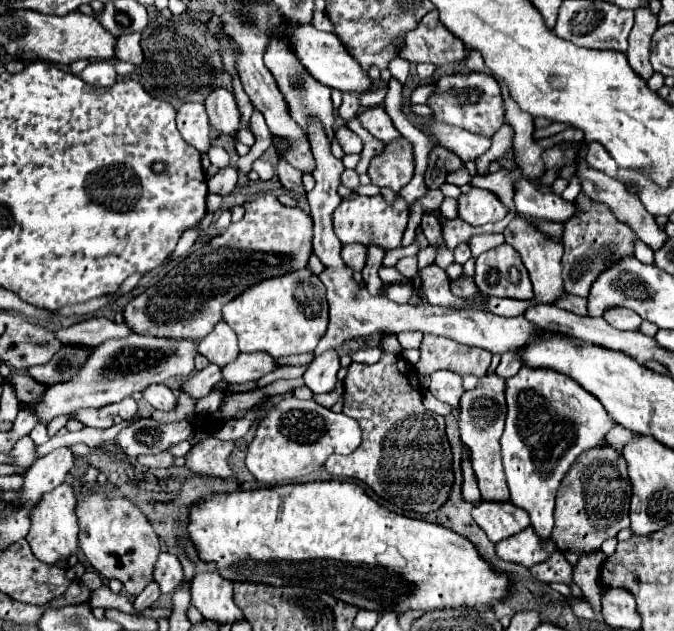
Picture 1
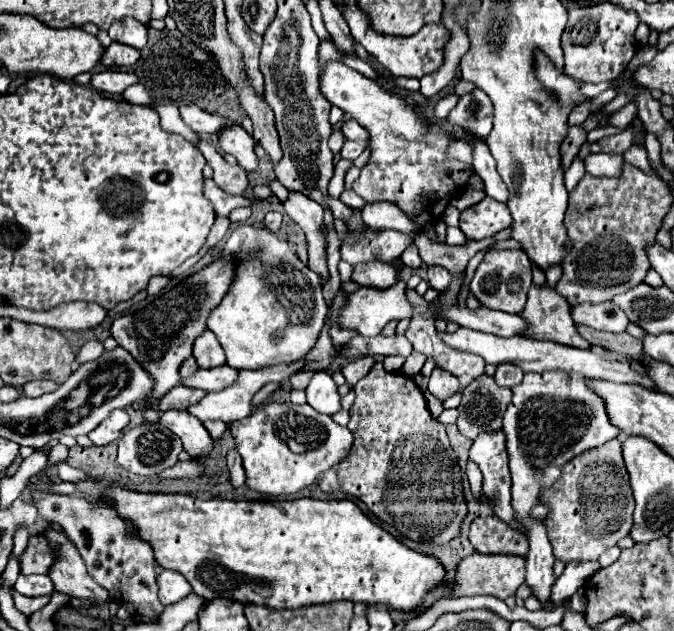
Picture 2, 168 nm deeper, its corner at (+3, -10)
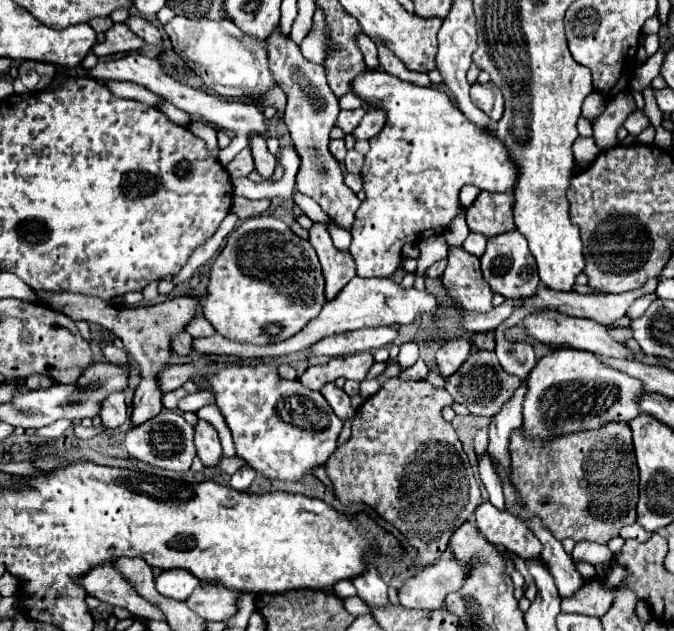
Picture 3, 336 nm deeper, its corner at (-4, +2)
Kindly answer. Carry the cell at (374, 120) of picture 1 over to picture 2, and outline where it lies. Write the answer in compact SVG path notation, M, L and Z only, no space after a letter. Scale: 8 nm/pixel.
M347 120L343 126L341 126L341 130L343 130L343 134L345 134L345 138L347 140L355 140L355 142L363 142L363 144L367 144L369 142L369 132L357 122L357 120Z

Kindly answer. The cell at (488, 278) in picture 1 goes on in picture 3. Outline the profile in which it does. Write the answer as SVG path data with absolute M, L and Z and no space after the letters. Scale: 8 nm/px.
M518 230L504 232L504 234L488 238L488 248L486 248L486 252L480 260L482 260L484 280L490 284L492 292L502 294L504 298L510 298L510 300L520 300L520 298L526 298L526 296L534 296L534 292L540 284L538 270L536 270L536 260L532 256L532 252L528 250L526 238Z

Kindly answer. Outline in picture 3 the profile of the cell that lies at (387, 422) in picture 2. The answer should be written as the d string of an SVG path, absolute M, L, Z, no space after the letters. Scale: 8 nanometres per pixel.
M390 378L378 394L368 398L356 410L352 438L324 464L328 478L334 484L336 498L344 506L360 502L374 508L380 518L390 522L410 542L410 546L418 550L418 556L412 562L418 568L438 564L454 528L470 518L480 498L480 488L468 456L464 454L452 424L442 418L444 406L452 406L452 396L446 390L434 388L426 380L402 382L400 378Z

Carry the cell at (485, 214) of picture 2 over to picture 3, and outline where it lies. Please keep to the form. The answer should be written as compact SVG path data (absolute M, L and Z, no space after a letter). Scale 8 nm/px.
M480 192L478 198L466 208L466 222L470 232L484 236L498 236L516 228L512 218L514 194L512 192Z

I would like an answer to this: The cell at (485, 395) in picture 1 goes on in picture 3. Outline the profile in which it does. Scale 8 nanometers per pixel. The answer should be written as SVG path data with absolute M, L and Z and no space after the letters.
M482 350L482 352L474 352L466 358L466 362L452 374L446 378L446 390L450 392L450 396L454 398L454 402L460 402L464 406L468 406L468 410L476 416L494 416L502 404L506 400L510 400L510 396L514 394L514 390L520 386L520 378L506 374L496 358L494 352Z

